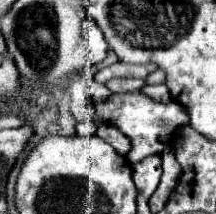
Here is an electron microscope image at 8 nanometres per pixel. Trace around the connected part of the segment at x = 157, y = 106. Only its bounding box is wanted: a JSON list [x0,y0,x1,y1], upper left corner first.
[95,92,187,162]

